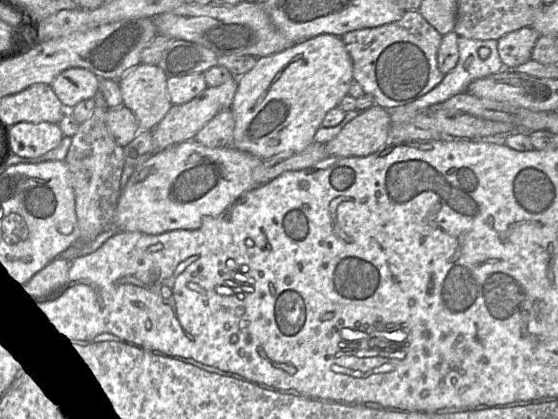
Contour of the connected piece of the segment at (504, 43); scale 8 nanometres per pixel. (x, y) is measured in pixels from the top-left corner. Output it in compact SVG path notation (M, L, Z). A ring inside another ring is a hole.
M523 27L499 38L497 48L504 67L511 69L528 62L539 36L533 27Z

